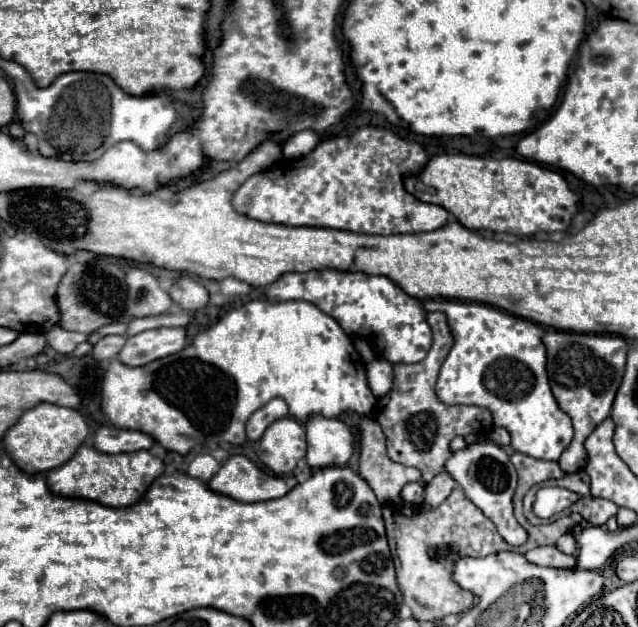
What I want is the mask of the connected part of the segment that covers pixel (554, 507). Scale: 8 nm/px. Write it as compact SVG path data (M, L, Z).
M540 488L536 492L536 500L534 500L534 514L538 518L550 518L552 514L568 508L568 498L550 498L550 488Z

